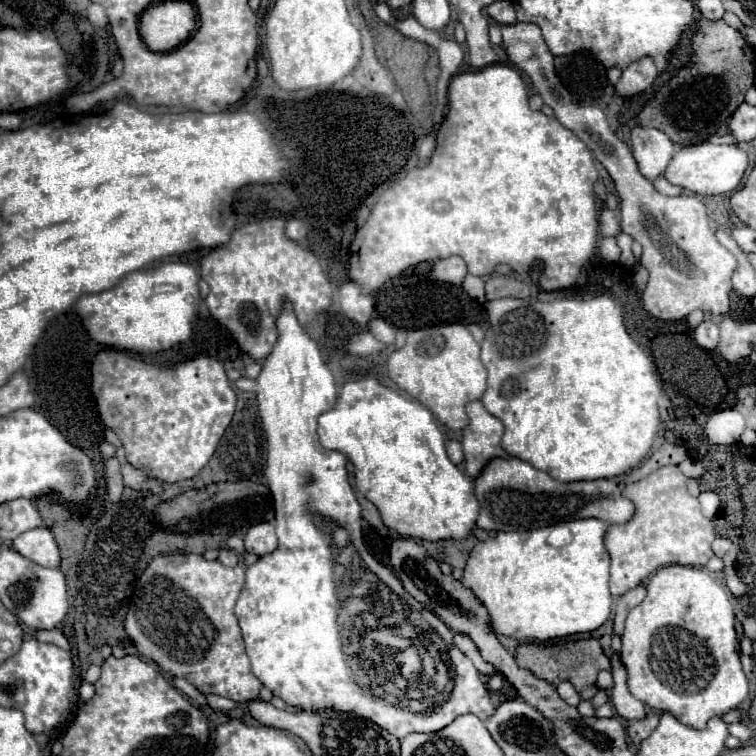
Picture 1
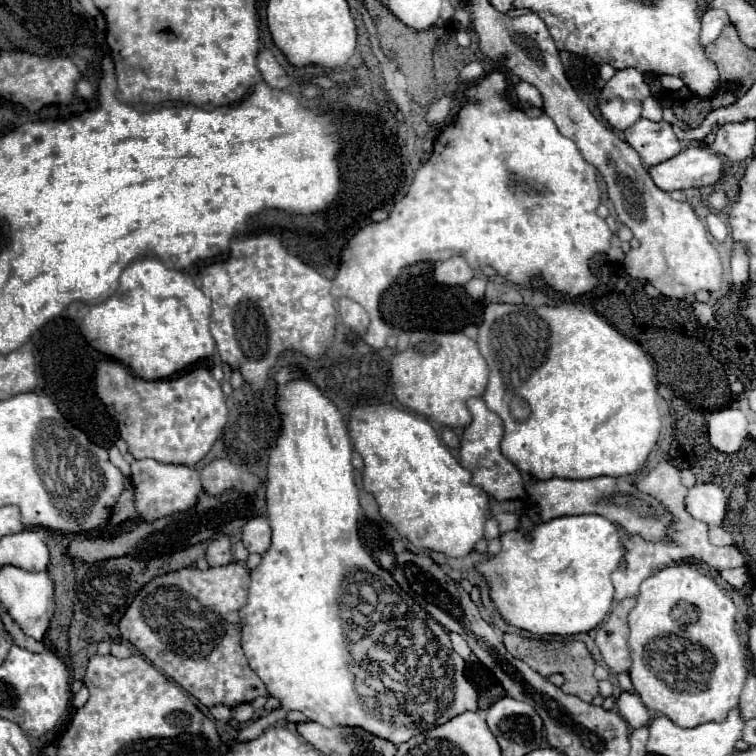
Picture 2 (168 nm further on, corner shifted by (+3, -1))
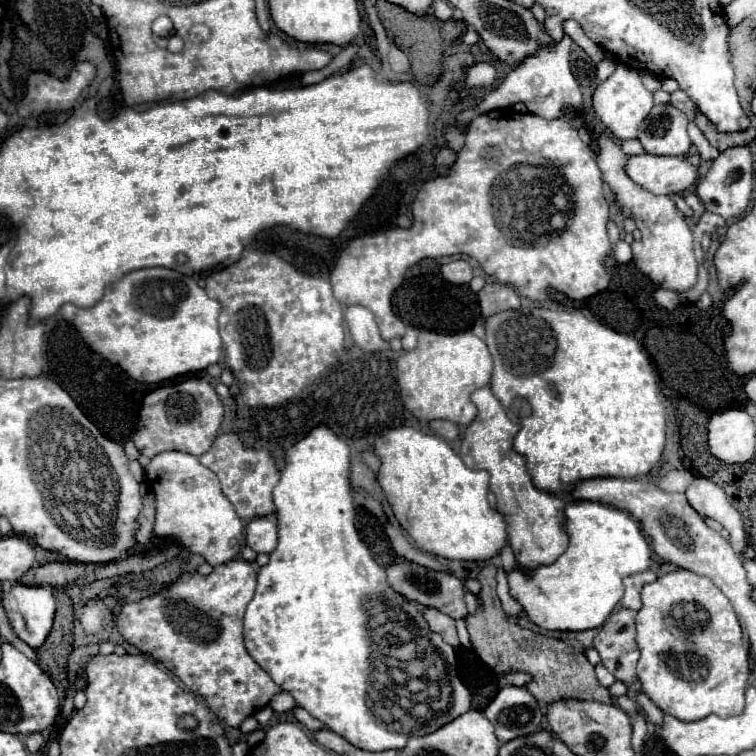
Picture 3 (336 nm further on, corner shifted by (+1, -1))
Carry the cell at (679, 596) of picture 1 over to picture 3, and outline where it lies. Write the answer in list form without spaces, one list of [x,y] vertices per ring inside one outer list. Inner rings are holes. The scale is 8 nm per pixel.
[[[688,570],[668,572],[644,586],[642,602],[642,610],[636,614],[636,642],[642,654],[638,660],[638,678],[642,682],[642,690],[650,696],[650,700],[658,704],[662,712],[672,714],[684,722],[702,720],[710,714],[716,714],[720,718],[742,714],[744,690],[750,670],[748,650],[744,648],[742,628],[732,604],[712,584],[712,580]]]

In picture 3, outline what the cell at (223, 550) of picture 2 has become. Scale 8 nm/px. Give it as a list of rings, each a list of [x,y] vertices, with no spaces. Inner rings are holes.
[[[162,452],[152,458],[152,462],[146,466],[146,482],[152,482],[150,488],[156,494],[156,526],[154,532],[162,538],[176,540],[182,548],[200,554],[210,566],[220,566],[228,560],[234,560],[240,554],[242,540],[244,540],[244,524],[238,518],[234,506],[228,502],[228,498],[222,492],[220,480],[212,470],[208,470],[204,464],[198,462],[196,456],[186,452]]]

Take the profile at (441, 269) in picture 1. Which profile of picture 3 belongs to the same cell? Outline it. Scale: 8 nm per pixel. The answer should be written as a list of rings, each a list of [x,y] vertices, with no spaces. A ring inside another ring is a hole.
[[[452,260],[442,264],[442,276],[452,284],[468,284],[472,280],[472,266],[466,260]]]

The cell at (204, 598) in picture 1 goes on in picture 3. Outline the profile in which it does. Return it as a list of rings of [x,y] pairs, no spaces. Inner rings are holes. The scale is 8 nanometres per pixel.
[[[234,558],[216,566],[208,576],[182,574],[158,594],[126,604],[116,626],[128,644],[164,664],[186,688],[200,694],[222,722],[238,728],[244,718],[268,706],[272,696],[282,692],[244,648],[242,618],[254,590],[256,570],[250,562]]]

